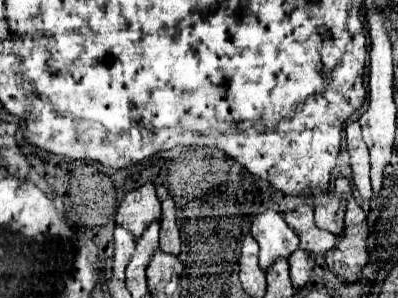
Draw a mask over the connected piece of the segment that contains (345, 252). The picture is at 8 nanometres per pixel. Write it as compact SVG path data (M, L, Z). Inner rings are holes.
M348 196L348 208L346 208L346 218L344 218L344 232L338 236L338 244L326 252L326 264L330 270L346 280L346 282L356 282L360 278L362 266L368 262L366 254L366 236L368 236L368 226L366 226L366 214L364 210L356 204L354 196Z

